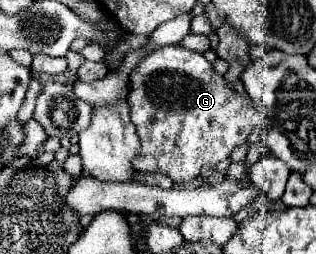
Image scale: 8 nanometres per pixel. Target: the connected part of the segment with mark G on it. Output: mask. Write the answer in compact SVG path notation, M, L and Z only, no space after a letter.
M180 44L154 50L130 72L128 102L132 106L132 124L136 126L140 138L140 152L132 162L134 168L168 174L179 186L199 177L200 170L206 164L226 160L236 146L248 140L254 126L262 122L262 116L256 112L256 106L248 94L238 94L228 88L224 76L214 72L212 64L202 54L186 50Z

